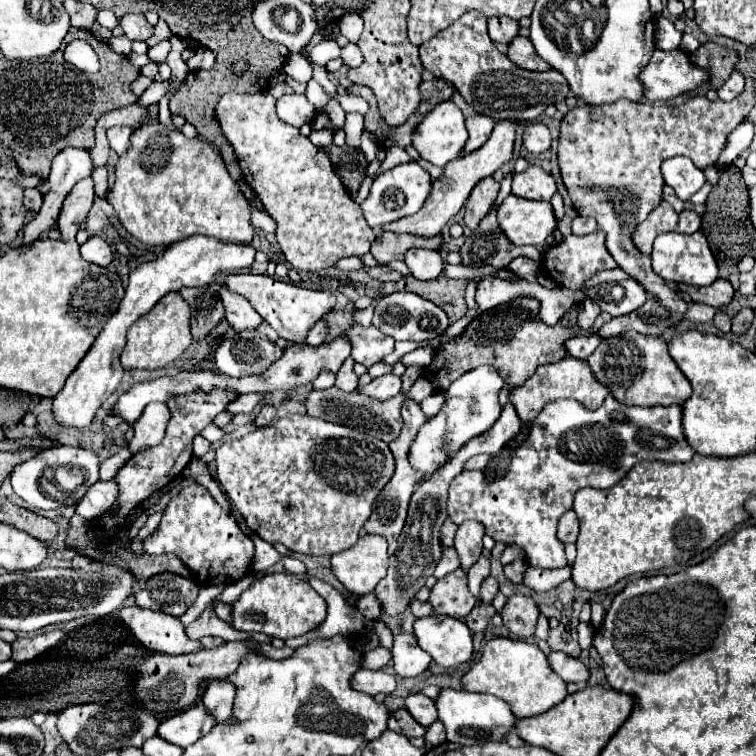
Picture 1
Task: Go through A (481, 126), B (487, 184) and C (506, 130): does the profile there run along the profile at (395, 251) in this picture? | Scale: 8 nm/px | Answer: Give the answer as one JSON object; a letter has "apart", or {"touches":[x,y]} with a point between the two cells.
{"A":"apart","B":"apart","C":{"touches":[409,234]}}

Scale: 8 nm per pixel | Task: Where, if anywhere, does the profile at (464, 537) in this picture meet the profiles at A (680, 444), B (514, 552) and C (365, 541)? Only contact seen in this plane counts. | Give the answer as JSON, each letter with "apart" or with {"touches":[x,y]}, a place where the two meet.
{"A":{"touches":[476,521]},"B":"apart","C":"apart"}

